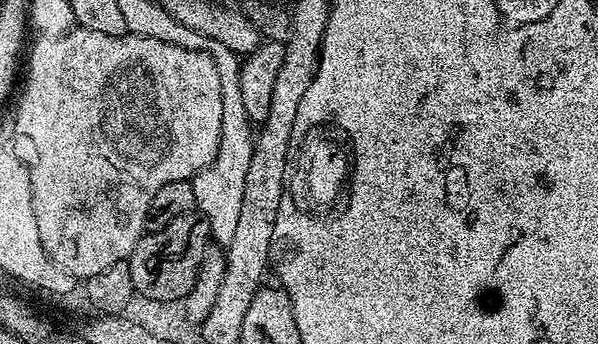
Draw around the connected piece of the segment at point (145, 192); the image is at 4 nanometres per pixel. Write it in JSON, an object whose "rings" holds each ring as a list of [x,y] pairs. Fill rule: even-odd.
{"rings":[[[72,27],[64,36],[45,38],[35,50],[31,63],[30,83],[19,112],[18,151],[30,164],[31,180],[34,180],[33,218],[37,218],[37,234],[45,254],[61,270],[65,270],[76,281],[86,282],[93,274],[106,270],[117,262],[127,260],[139,239],[145,234],[145,218],[149,214],[149,202],[153,194],[169,182],[190,180],[205,170],[217,154],[218,144],[223,139],[223,92],[214,60],[207,52],[198,52],[170,44],[148,36],[110,36],[97,34],[97,30]]]}

